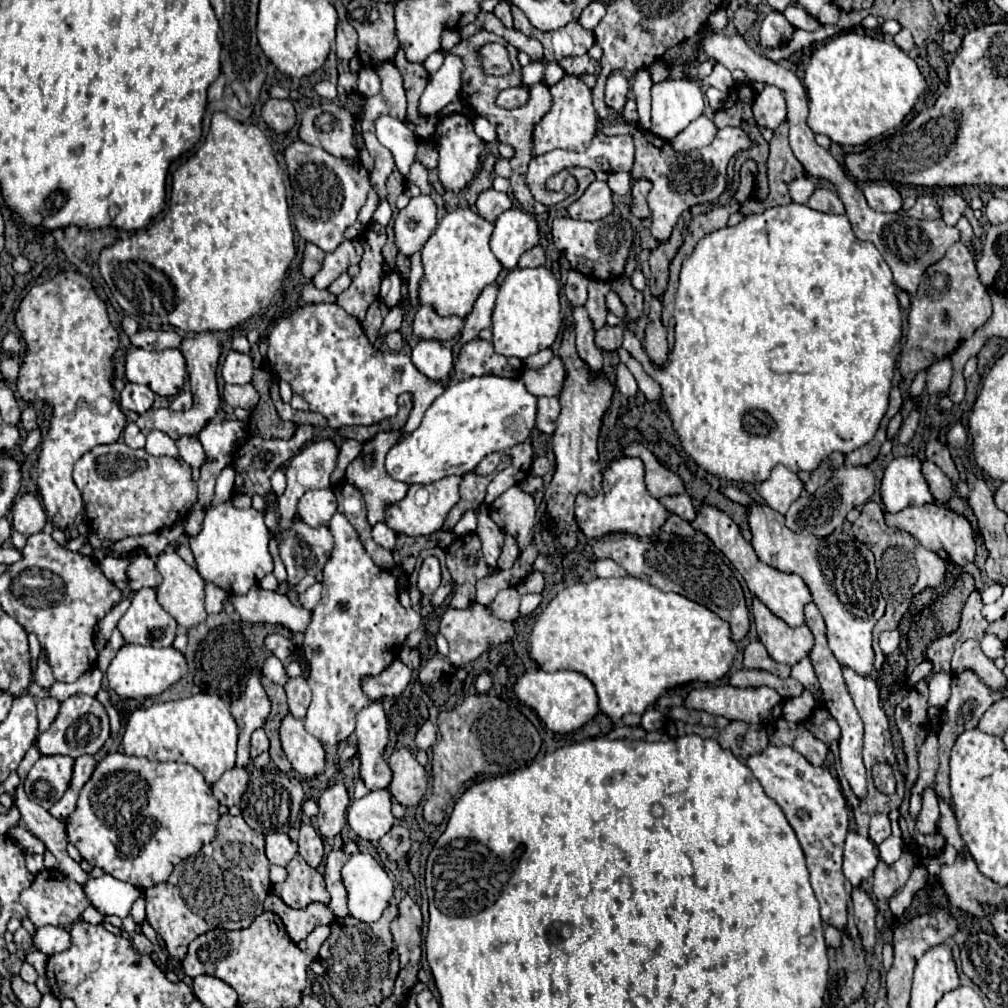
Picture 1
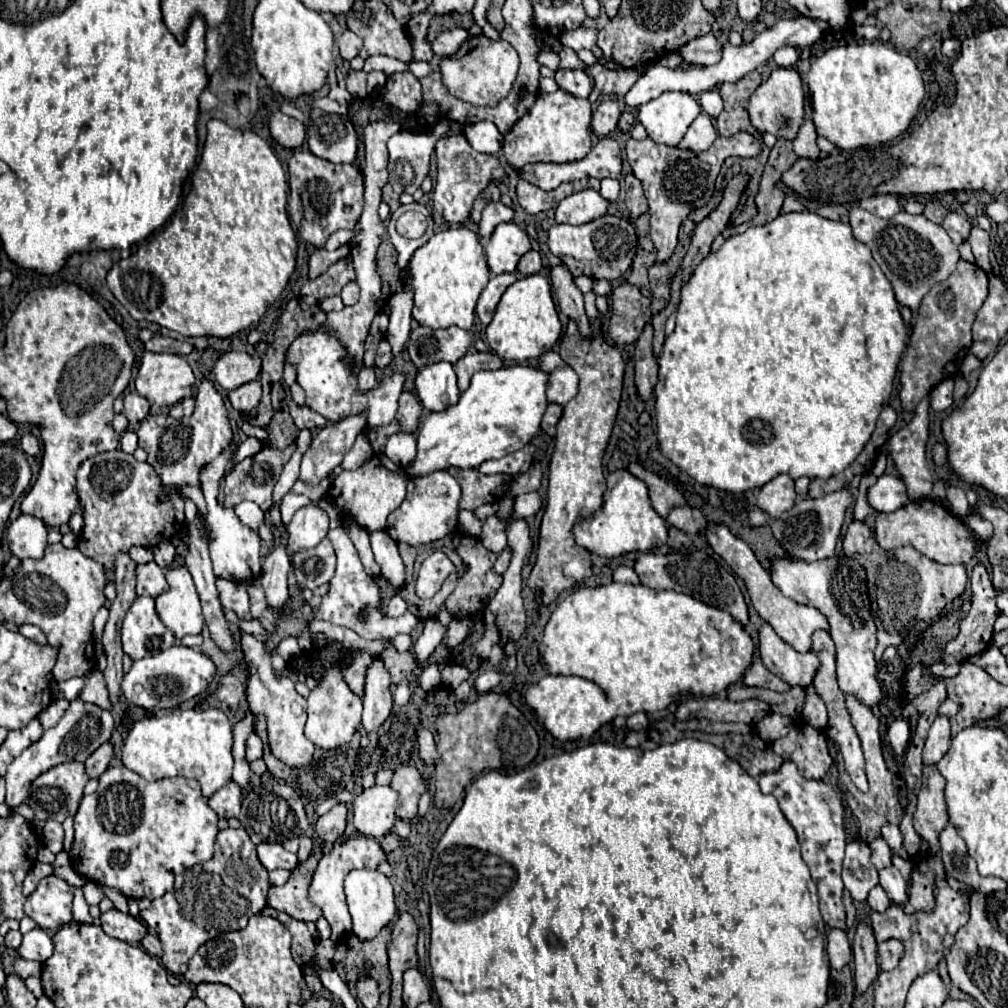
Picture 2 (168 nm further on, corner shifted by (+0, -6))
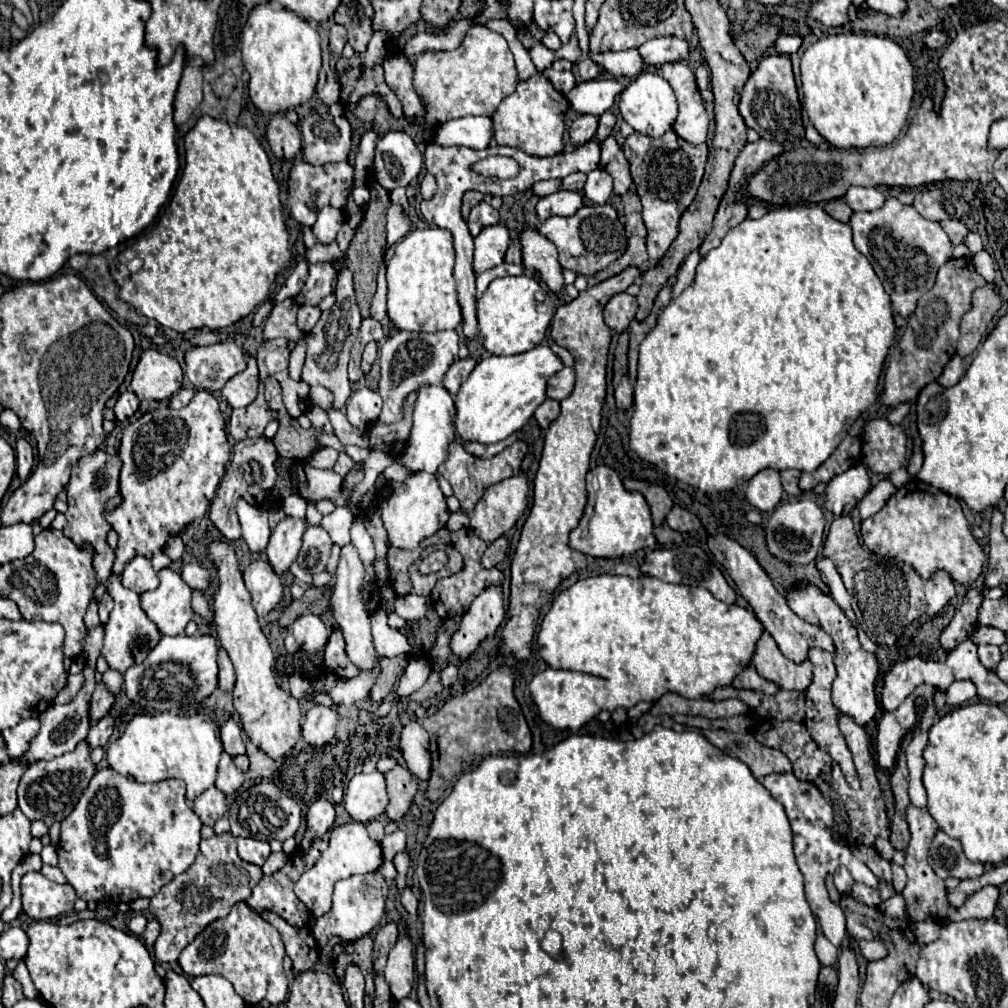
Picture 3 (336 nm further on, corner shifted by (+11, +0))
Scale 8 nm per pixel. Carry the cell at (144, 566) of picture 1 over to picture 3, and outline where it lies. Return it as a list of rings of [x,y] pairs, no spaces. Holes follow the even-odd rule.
[[[137,556],[125,566],[123,586],[137,592],[137,594],[143,594],[147,590],[155,590],[159,586],[157,572],[153,570],[151,562],[145,556]]]

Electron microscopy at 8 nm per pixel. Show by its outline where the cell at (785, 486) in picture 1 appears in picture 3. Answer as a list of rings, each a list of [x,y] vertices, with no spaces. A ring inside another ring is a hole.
[[[765,468],[757,472],[747,486],[747,500],[761,512],[771,512],[783,494],[779,472],[773,468]]]

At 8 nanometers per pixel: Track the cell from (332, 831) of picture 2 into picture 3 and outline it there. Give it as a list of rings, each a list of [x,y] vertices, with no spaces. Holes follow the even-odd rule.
[[[317,800],[309,806],[307,812],[307,830],[313,832],[313,838],[321,838],[335,820],[335,808],[329,800]]]

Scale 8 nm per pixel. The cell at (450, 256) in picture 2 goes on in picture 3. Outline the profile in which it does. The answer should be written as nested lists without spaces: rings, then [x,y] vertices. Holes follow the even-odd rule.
[[[423,228],[413,230],[405,238],[401,238],[395,244],[393,256],[387,262],[387,314],[391,324],[397,330],[407,332],[439,332],[447,328],[457,328],[461,324],[461,308],[457,302],[455,292],[455,278],[453,278],[453,266],[455,266],[455,250],[453,250],[453,238],[443,228]]]

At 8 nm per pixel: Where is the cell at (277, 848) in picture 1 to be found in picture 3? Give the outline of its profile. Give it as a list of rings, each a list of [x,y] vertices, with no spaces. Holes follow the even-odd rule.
[[[237,838],[237,852],[241,860],[257,864],[257,866],[261,866],[271,854],[269,842],[259,842],[255,838]]]

